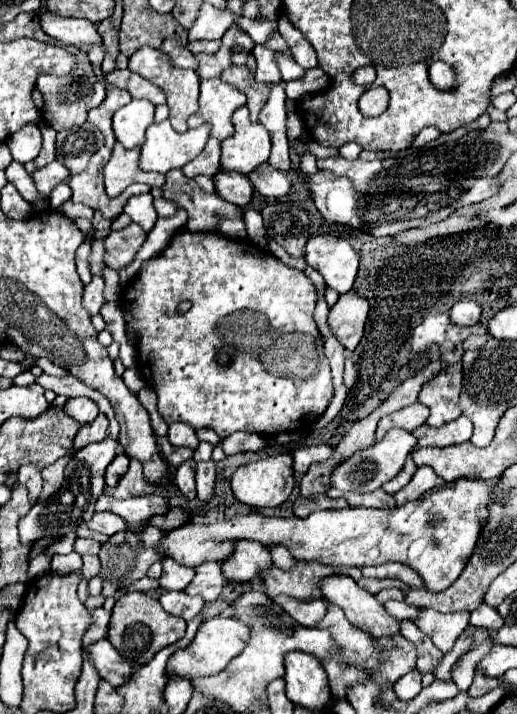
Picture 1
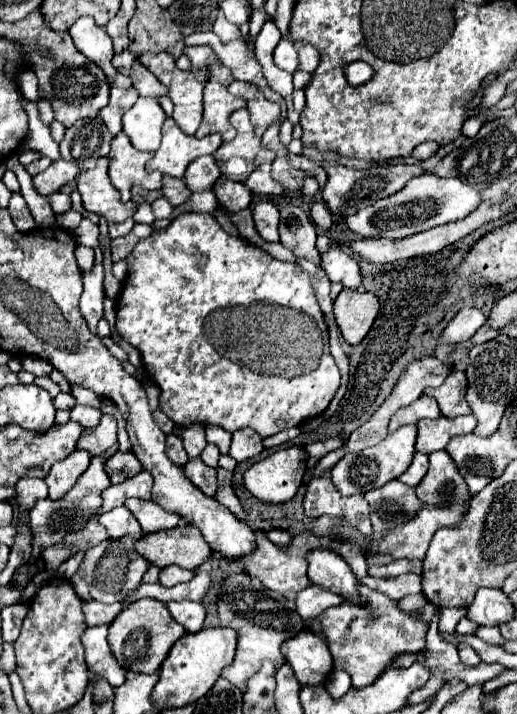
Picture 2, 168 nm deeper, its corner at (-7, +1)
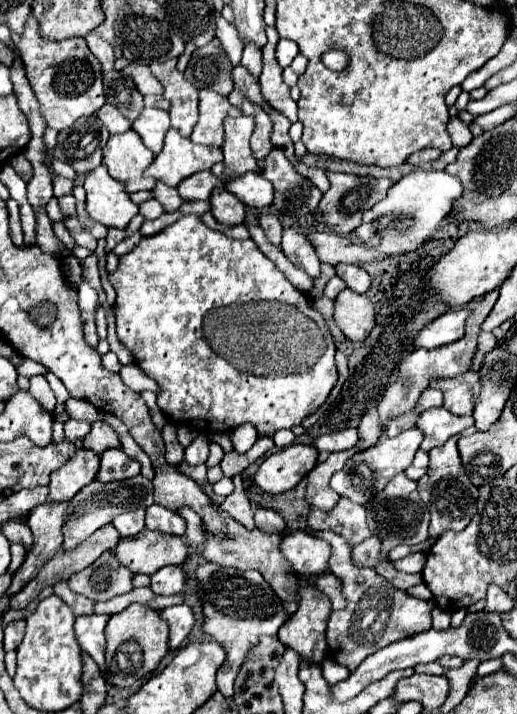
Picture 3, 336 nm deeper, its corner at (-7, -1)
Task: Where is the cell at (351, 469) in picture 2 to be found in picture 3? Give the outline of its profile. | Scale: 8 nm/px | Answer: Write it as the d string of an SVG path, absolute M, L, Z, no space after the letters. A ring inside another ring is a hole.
M419 428L405 430L405 432L401 432L395 438L383 436L375 446L371 446L371 448L367 448L363 452L357 452L357 454L353 454L347 460L345 466L343 466L343 470L339 470L331 478L331 488L335 492L339 492L341 496L357 502L357 504L367 504L375 496L375 492L383 490L383 486L387 486L387 482L395 474L403 472L411 464L411 460L415 456L415 452L419 450L421 442L423 442L423 432Z

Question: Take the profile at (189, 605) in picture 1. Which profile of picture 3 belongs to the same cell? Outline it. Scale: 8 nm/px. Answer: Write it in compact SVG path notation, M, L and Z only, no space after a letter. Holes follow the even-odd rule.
M179 604L161 610L161 618L169 626L169 650L177 650L195 624L193 612L187 604Z

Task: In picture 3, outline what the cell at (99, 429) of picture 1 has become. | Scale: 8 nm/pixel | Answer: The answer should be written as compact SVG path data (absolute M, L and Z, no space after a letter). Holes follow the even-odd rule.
M99 420L99 422L91 424L91 432L87 434L87 438L83 438L83 446L101 456L105 450L117 448L119 446L119 438L117 438L115 430L109 424Z

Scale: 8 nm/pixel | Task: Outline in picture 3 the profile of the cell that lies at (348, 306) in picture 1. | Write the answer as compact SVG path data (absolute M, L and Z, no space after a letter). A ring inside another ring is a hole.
M349 288L335 298L335 324L349 340L365 340L375 326L375 306L365 294Z

